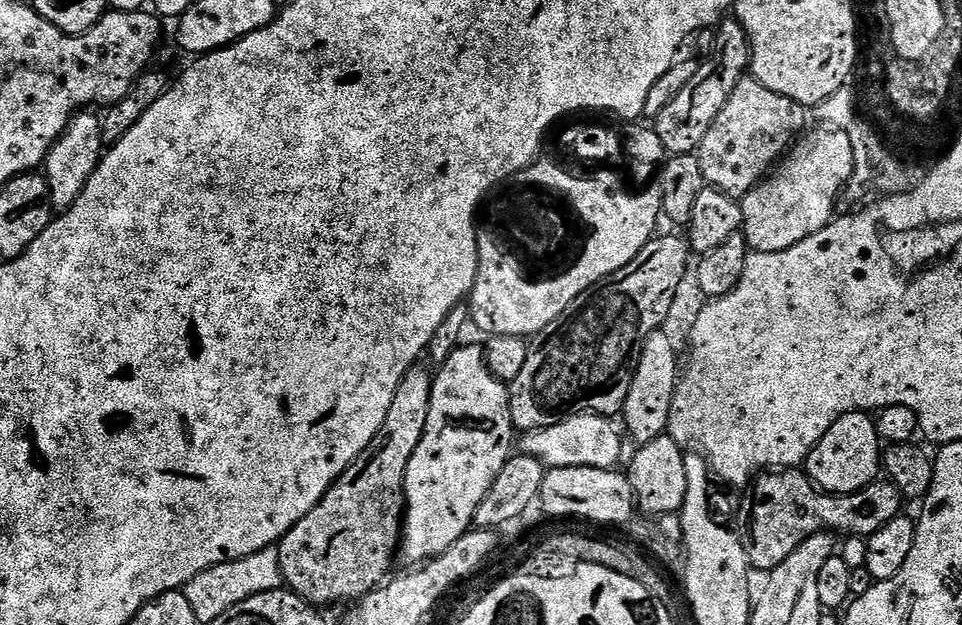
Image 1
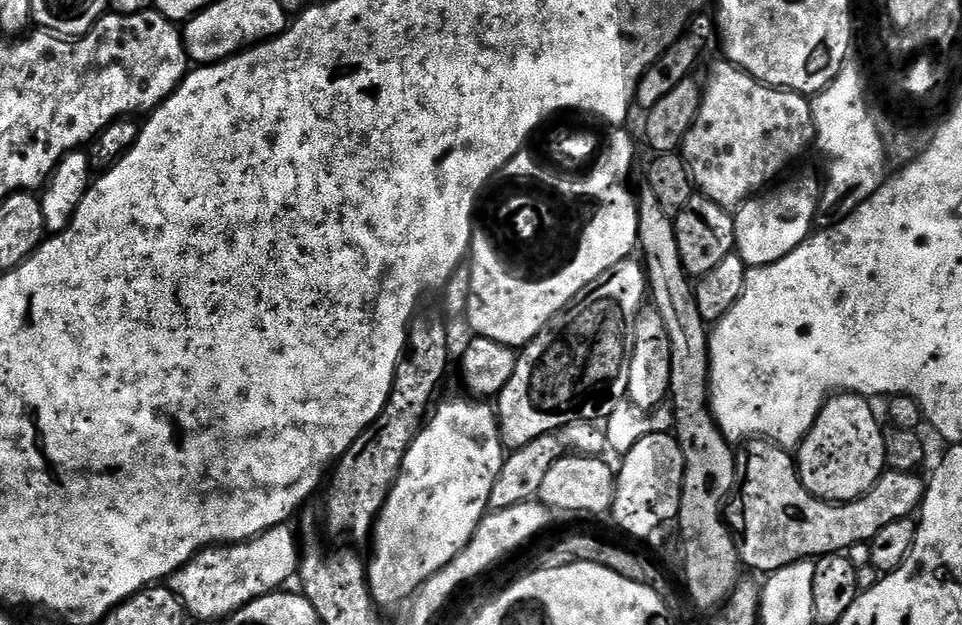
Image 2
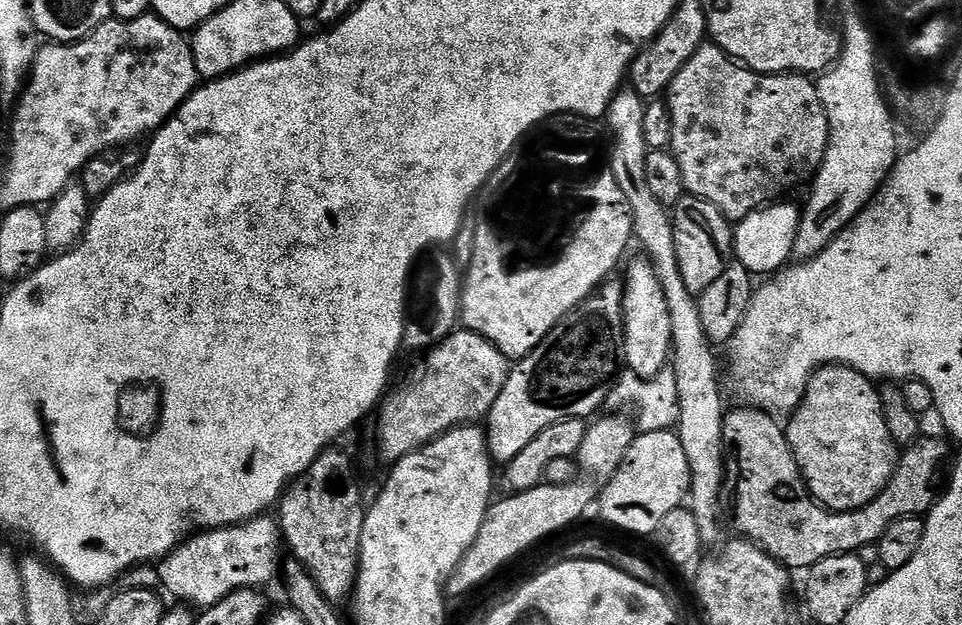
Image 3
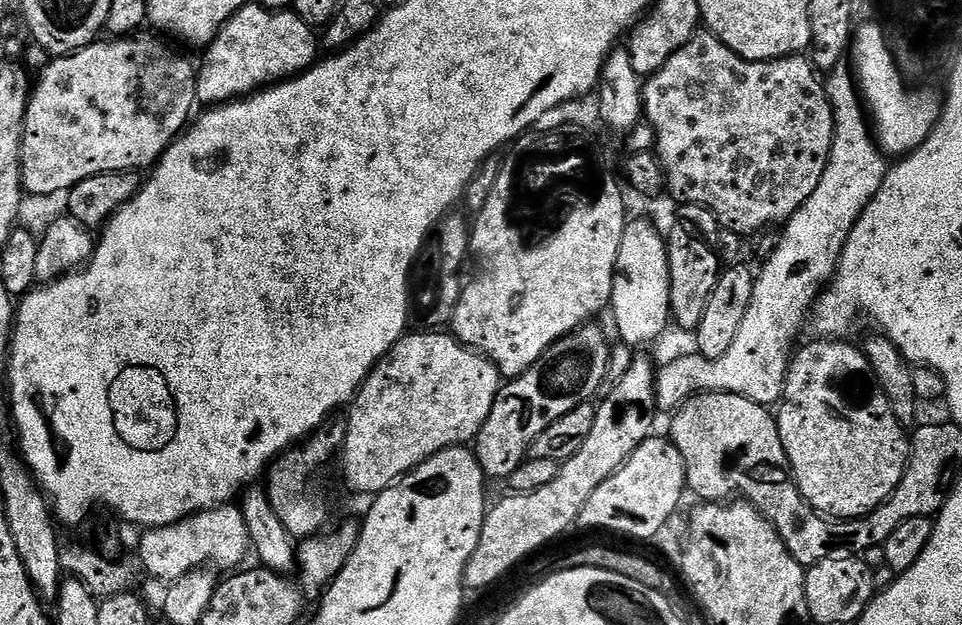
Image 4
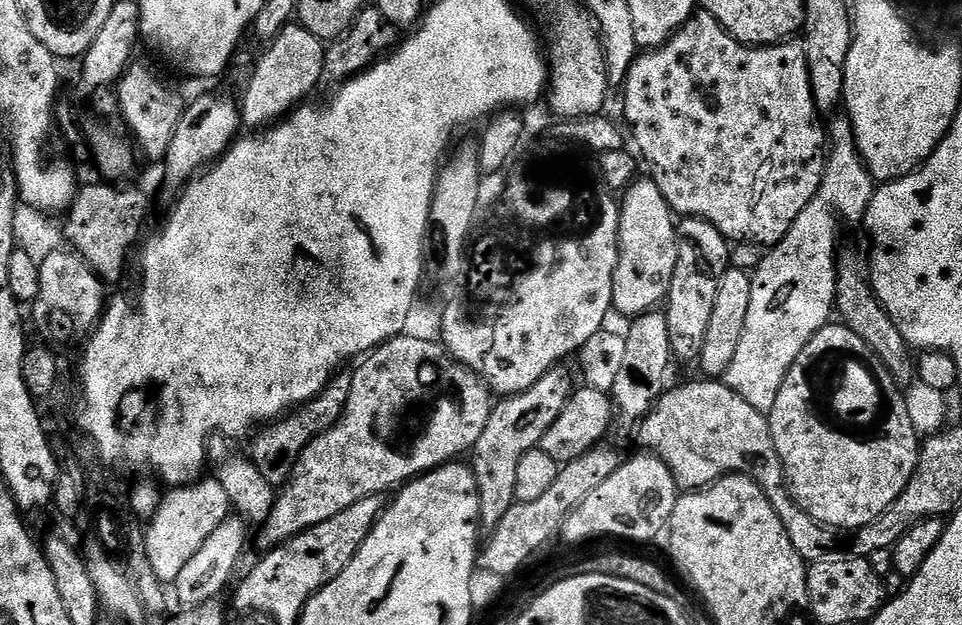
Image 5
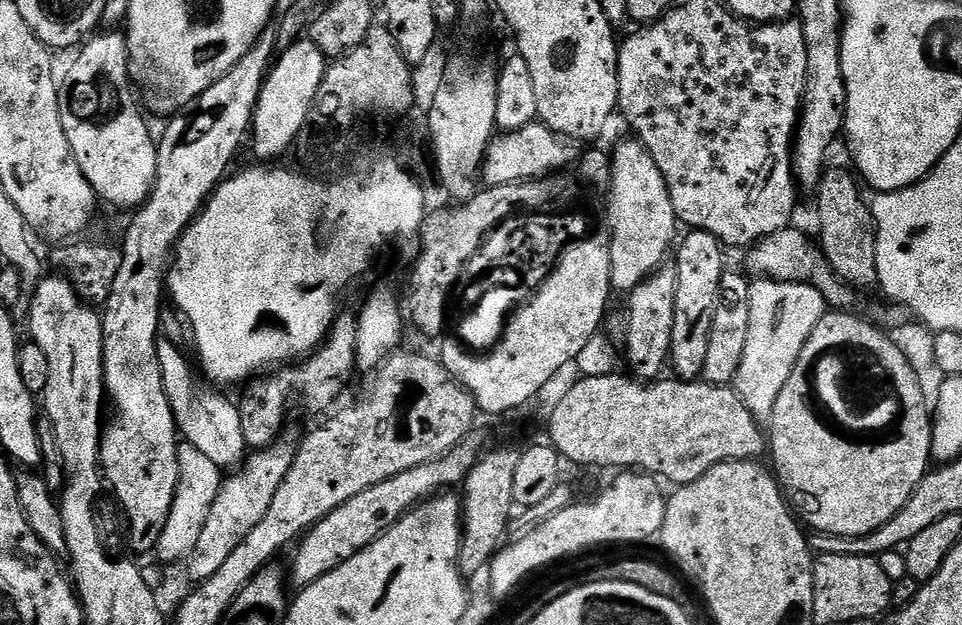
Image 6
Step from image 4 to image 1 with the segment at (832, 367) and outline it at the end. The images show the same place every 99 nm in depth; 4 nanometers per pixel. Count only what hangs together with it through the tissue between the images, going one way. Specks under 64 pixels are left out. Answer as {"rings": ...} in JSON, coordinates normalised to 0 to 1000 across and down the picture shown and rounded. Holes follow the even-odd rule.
{"rings":[[[880,659],[871,667],[854,694],[854,701],[840,723],[838,760],[849,781],[867,794],[883,794],[894,787],[901,774],[907,773],[917,755],[917,706],[911,691],[910,670],[901,659]]]}

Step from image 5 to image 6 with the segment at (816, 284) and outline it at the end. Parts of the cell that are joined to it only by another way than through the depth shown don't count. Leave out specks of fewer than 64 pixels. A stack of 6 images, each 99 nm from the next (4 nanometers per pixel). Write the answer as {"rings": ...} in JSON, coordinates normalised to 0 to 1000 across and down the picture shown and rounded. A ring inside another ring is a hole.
{"rings":[[[786,445],[781,450],[780,536],[775,541],[775,566],[771,566],[771,586],[767,586],[763,624],[785,672],[797,675],[805,662],[805,643],[809,643],[809,629],[813,626],[813,618],[817,618],[817,605],[821,605],[834,566],[834,554],[838,554],[838,541],[846,534],[846,522],[854,515],[858,498],[857,472],[843,451],[818,445]]]}

